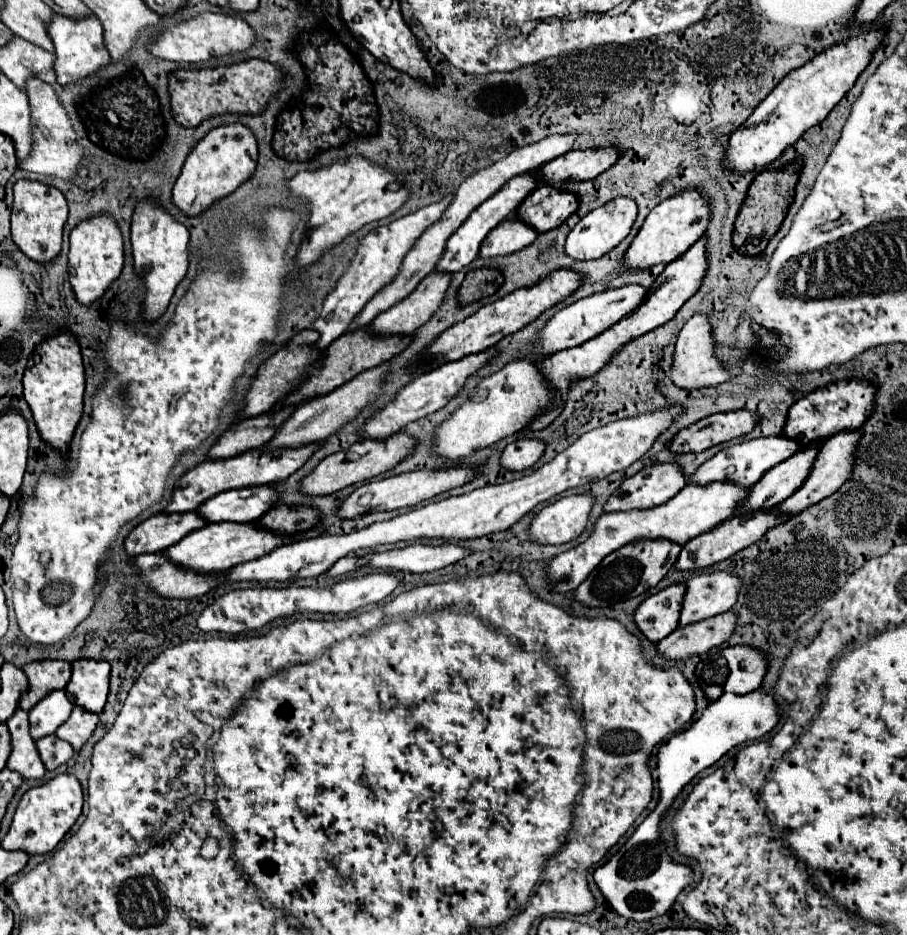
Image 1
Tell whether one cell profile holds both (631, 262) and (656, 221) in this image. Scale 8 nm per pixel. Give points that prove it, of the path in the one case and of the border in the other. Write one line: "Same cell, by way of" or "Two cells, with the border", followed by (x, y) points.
Same cell, by way of (645, 240)

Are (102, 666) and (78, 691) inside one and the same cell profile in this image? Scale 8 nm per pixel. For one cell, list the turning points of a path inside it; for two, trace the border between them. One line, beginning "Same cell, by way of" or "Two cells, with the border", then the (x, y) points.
Same cell, by way of (96, 679)

